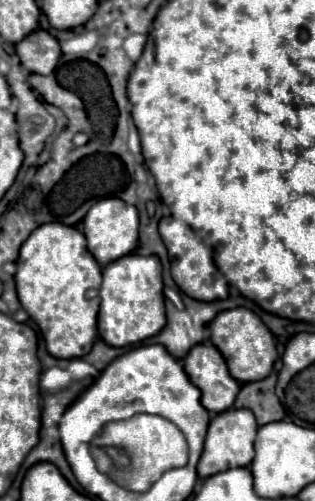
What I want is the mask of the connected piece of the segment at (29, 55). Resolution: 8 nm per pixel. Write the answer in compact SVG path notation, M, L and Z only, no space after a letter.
M34 30L26 40L16 44L22 66L34 74L52 74L60 60L60 44L46 30Z

